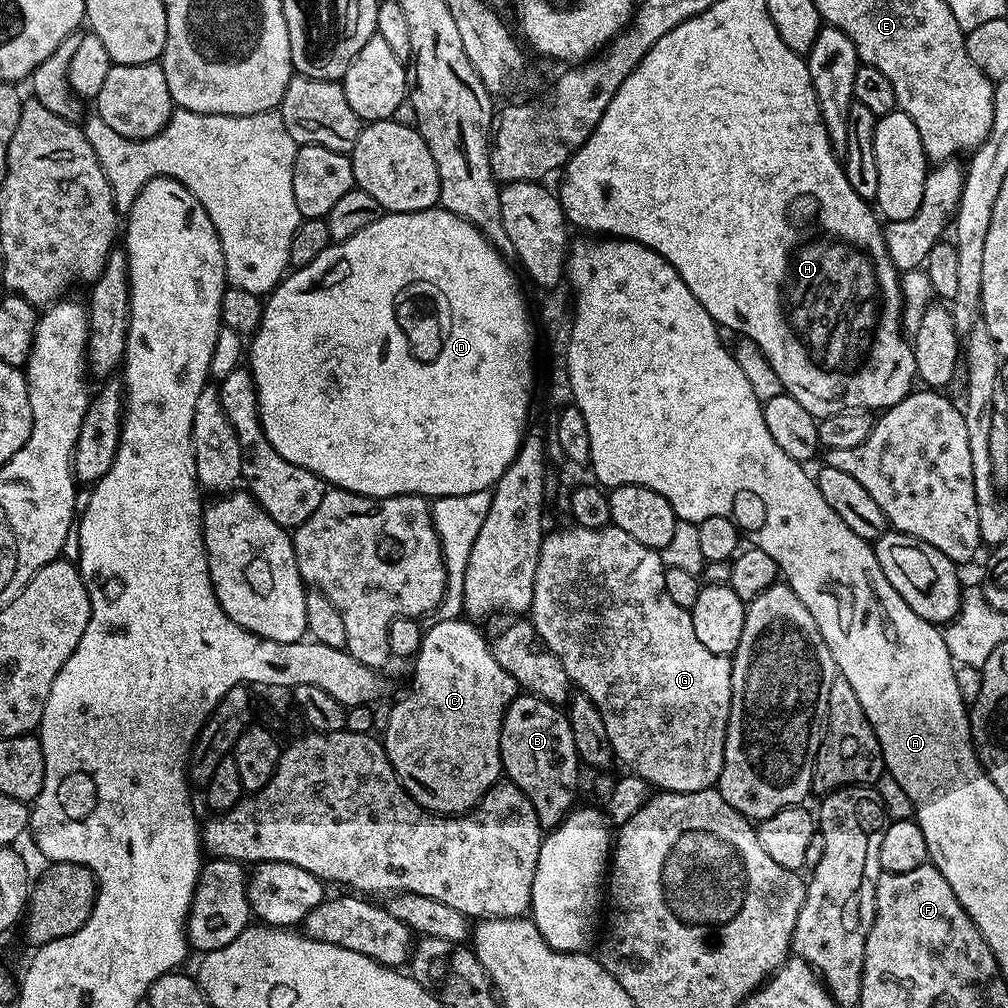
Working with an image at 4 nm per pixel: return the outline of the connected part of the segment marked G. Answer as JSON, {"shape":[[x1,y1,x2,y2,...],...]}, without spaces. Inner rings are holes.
{"shape":[[615,526,607,528,560,528,557,532,549,531,544,537,538,554,538,570,534,578,534,598,530,609,530,619,536,632,542,638,544,646,560,659,566,666,566,674,579,691,585,692,594,702,594,706,602,714,602,722,606,726,606,734,610,738,615,759,629,764,631,771,647,780,653,789,666,792,697,792,703,788,711,788,719,781,720,771,724,765,724,739,730,718,730,698,732,687,732,661,727,656,714,654,714,650,706,650,702,642,698,642,698,634,694,634,694,622,689,609,678,606,670,594,666,594,664,581,664,560,655,548,642,546,642,542,630,538,626,530,618,530]]}

